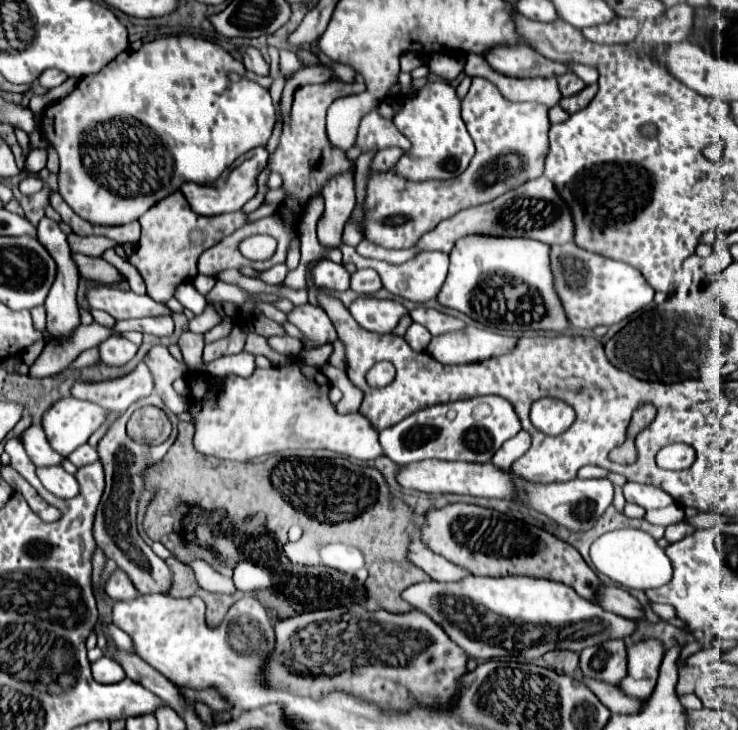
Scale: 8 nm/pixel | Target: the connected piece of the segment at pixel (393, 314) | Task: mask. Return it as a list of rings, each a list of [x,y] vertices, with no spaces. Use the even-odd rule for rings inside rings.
[[[359,298],[349,306],[349,310],[365,330],[385,334],[391,334],[395,330],[399,318],[405,312],[405,308],[401,304],[393,304],[393,300],[359,300]]]

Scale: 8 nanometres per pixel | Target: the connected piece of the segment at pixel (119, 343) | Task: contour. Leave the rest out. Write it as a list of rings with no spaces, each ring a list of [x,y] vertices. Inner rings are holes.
[[[109,336],[105,342],[99,344],[99,350],[101,350],[101,360],[103,362],[121,366],[135,356],[137,346],[129,340],[125,340],[123,336]]]

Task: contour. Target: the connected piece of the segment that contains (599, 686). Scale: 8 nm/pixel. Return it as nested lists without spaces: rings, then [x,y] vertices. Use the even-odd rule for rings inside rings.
[[[577,670],[577,678],[585,682],[587,688],[591,688],[591,692],[595,692],[595,696],[613,714],[635,714],[639,708],[643,708],[643,700],[631,700],[631,696],[623,696],[617,684],[603,684],[601,680],[587,680],[581,676],[579,670]]]

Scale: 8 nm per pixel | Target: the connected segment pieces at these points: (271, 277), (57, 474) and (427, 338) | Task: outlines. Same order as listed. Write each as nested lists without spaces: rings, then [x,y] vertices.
[[[277,264],[277,266],[273,266],[273,268],[269,268],[269,270],[264,272],[256,272],[246,267],[241,268],[240,271],[246,276],[259,278],[268,284],[281,284],[285,280],[287,272],[289,272],[285,264]]]
[[[37,468],[37,476],[41,484],[59,498],[73,498],[79,494],[79,484],[73,474],[59,468]]]
[[[411,324],[409,330],[407,330],[407,334],[405,334],[405,340],[407,340],[407,344],[413,350],[425,352],[427,350],[427,344],[431,342],[431,334],[421,324]]]

